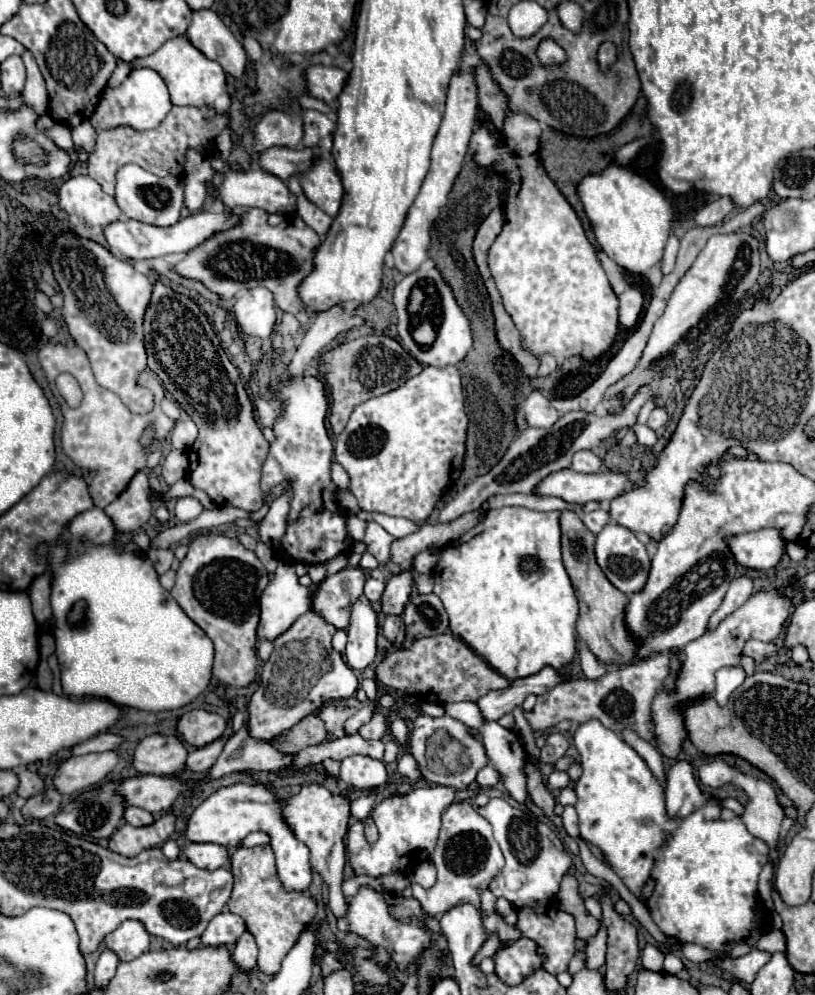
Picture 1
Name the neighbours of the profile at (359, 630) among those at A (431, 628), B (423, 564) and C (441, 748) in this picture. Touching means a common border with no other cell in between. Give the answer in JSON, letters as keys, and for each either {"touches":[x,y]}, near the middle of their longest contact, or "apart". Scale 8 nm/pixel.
{"A":"apart","B":"apart","C":"apart"}

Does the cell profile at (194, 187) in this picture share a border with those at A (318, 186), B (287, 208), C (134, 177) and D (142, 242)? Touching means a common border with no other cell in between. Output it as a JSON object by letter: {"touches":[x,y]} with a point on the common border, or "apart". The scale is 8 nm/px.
{"A":"apart","B":{"touches":[207,188]},"C":{"touches":[183,195]},"D":{"touches":[195,212]}}

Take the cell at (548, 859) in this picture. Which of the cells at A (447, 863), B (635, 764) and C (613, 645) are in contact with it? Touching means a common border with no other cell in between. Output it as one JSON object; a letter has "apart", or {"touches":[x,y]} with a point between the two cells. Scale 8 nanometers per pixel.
{"A":{"touches":[494,840]},"B":"apart","C":"apart"}

